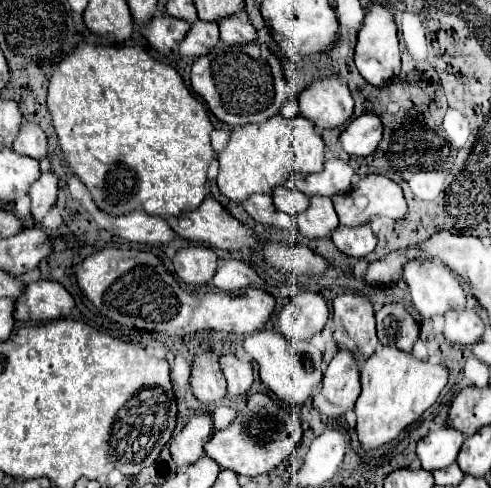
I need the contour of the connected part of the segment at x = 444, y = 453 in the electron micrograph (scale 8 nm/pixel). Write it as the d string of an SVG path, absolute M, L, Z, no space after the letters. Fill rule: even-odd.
M451 426L431 430L425 438L417 442L417 456L421 460L421 468L433 472L437 468L453 464L463 440L465 436Z

